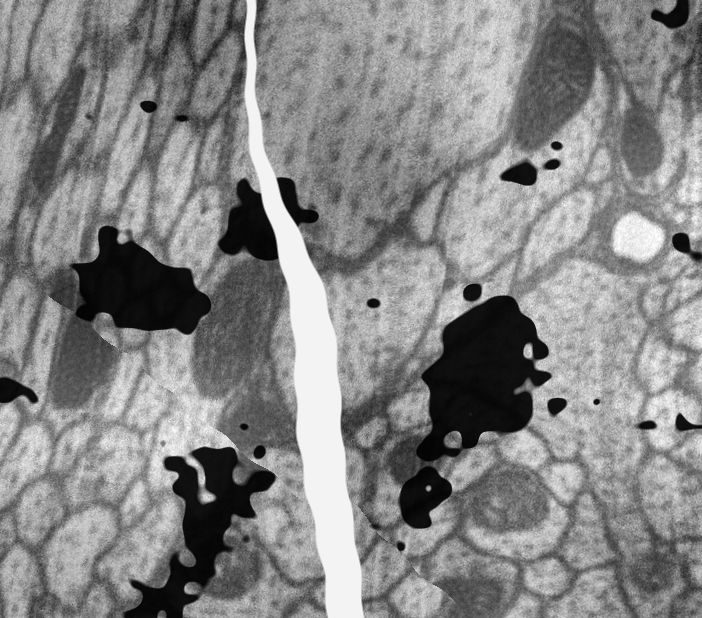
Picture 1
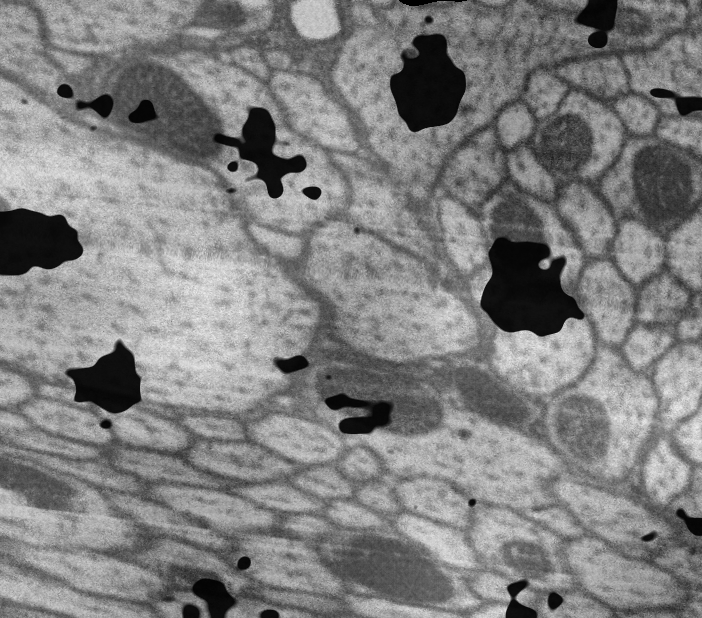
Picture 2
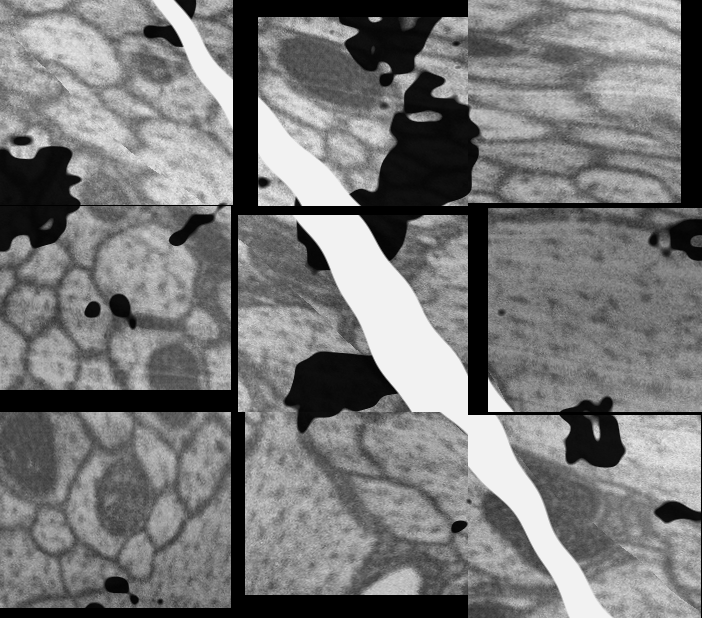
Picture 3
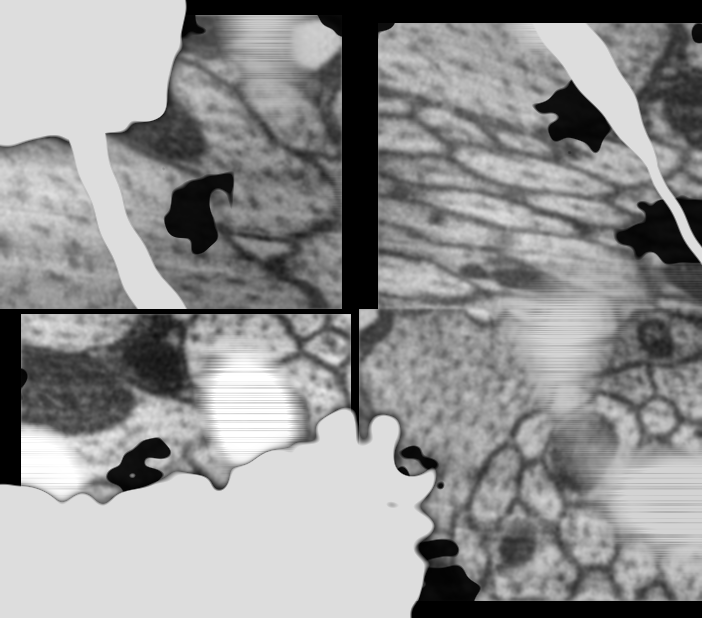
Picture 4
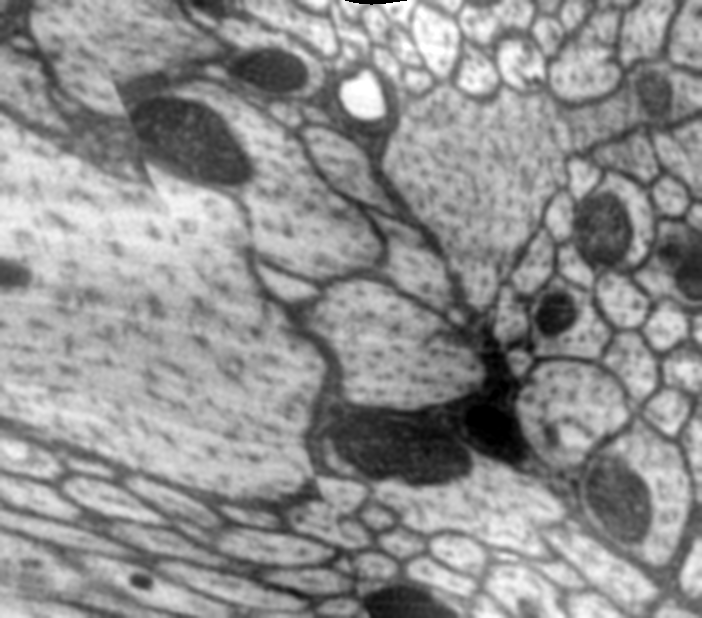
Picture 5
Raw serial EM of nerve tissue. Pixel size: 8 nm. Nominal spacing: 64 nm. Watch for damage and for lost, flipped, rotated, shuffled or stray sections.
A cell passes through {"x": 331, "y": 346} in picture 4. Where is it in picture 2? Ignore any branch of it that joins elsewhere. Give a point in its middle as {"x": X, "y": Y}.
{"x": 648, "y": 343}

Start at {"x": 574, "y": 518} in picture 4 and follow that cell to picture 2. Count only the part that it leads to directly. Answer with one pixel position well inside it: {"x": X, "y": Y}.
{"x": 592, "y": 219}

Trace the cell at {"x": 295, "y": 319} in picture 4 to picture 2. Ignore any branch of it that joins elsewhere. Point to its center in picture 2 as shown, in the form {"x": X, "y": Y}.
{"x": 611, "y": 299}

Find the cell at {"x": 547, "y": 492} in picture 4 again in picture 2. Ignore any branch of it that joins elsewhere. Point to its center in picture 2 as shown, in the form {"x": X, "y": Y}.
{"x": 525, "y": 169}

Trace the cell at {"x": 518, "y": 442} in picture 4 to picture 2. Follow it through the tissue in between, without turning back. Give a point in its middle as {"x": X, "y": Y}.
{"x": 515, "y": 128}

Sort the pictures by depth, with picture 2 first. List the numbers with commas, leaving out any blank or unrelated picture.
2, 3, 1, 5, 4

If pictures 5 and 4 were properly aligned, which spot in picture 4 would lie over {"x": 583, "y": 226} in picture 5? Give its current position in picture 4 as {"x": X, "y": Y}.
{"x": 562, "y": 439}

